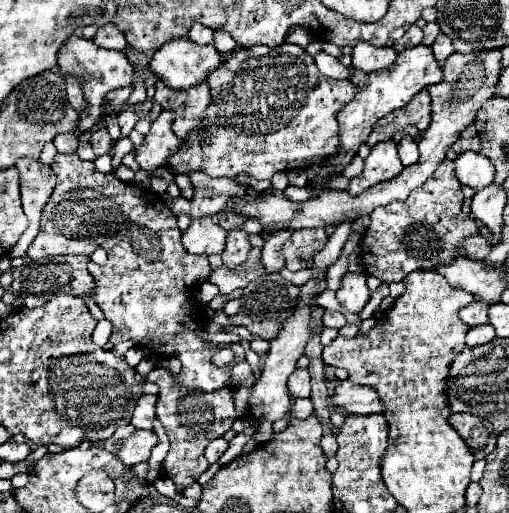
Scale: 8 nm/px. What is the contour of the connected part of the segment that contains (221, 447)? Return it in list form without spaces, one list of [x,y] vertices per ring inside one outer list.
[[[218,437],[218,439],[210,441],[208,447],[206,447],[206,459],[208,459],[208,463],[216,463],[226,449],[228,449],[228,441],[226,439]]]

